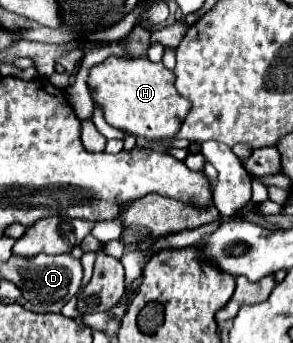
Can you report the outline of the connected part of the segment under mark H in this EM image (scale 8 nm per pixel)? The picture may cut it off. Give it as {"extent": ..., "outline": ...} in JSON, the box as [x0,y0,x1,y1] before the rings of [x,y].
{"extent":[88,57,190,143],"outline":[[[108,57],[90,69],[88,85],[96,91],[94,101],[104,109],[106,121],[146,143],[174,139],[190,111],[190,101],[174,89],[174,73],[148,57]]]}

